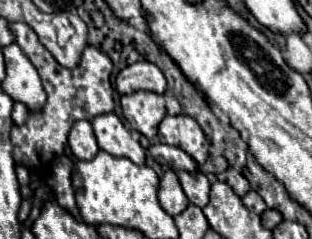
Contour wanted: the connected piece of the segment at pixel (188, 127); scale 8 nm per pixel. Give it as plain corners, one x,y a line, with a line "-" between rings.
167,115
159,125
157,141
181,147
185,153
189,153
197,161
199,167
207,161
209,141
205,139
197,121
187,115
175,115
175,117

